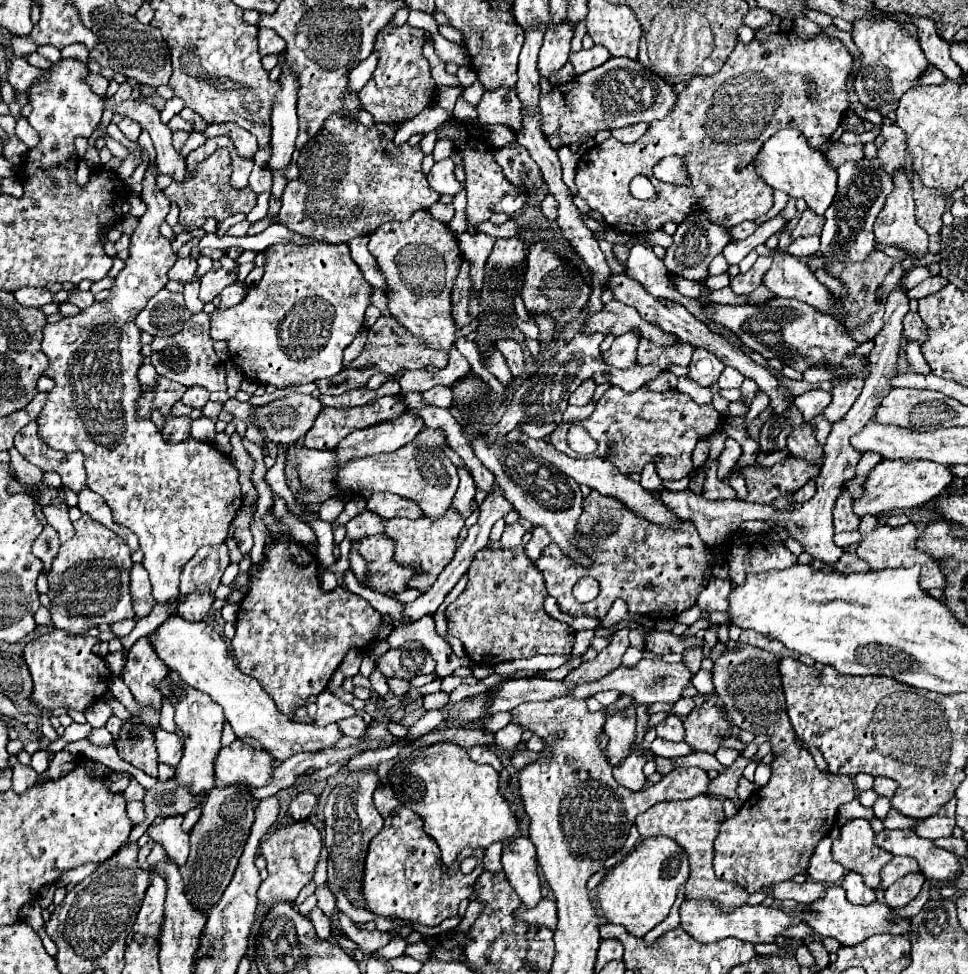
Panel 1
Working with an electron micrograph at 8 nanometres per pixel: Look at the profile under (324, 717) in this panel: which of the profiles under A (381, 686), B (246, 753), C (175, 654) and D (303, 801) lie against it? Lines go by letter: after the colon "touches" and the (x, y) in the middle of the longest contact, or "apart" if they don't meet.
A: apart
B: apart
C: touches (322, 726)
D: apart

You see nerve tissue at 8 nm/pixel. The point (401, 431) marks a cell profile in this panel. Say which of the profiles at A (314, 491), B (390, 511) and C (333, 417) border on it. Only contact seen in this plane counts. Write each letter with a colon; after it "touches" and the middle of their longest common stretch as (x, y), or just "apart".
A: touches (377, 453)
B: apart
C: touches (370, 425)

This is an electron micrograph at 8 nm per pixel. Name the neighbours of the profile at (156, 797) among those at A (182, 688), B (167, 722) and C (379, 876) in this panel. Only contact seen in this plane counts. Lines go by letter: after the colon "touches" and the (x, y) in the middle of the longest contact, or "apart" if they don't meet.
A: touches (187, 789)
B: apart
C: apart

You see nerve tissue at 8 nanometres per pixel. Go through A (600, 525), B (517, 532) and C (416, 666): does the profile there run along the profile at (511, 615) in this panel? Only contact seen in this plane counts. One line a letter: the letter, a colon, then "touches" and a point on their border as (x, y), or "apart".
A: touches (542, 578)
B: touches (512, 548)
C: apart

